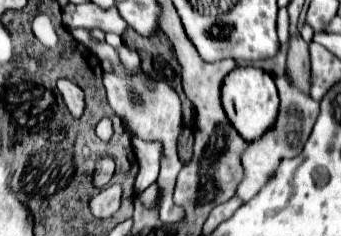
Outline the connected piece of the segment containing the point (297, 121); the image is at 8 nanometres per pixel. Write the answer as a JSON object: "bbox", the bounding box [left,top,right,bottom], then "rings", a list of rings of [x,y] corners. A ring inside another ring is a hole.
{"bbox":[237,75,319,203],"rings":[[[277,75],[275,83],[277,83],[277,89],[279,89],[279,95],[281,95],[281,115],[277,117],[273,131],[269,131],[269,135],[265,135],[265,139],[251,141],[249,149],[243,155],[245,179],[237,187],[237,195],[243,199],[243,203],[253,199],[269,183],[269,179],[275,175],[281,159],[289,159],[289,157],[299,155],[299,151],[307,143],[311,129],[313,129],[313,125],[319,117],[319,103],[313,101],[313,97],[309,97],[309,95],[297,91],[297,89],[291,89],[285,75]]]}

